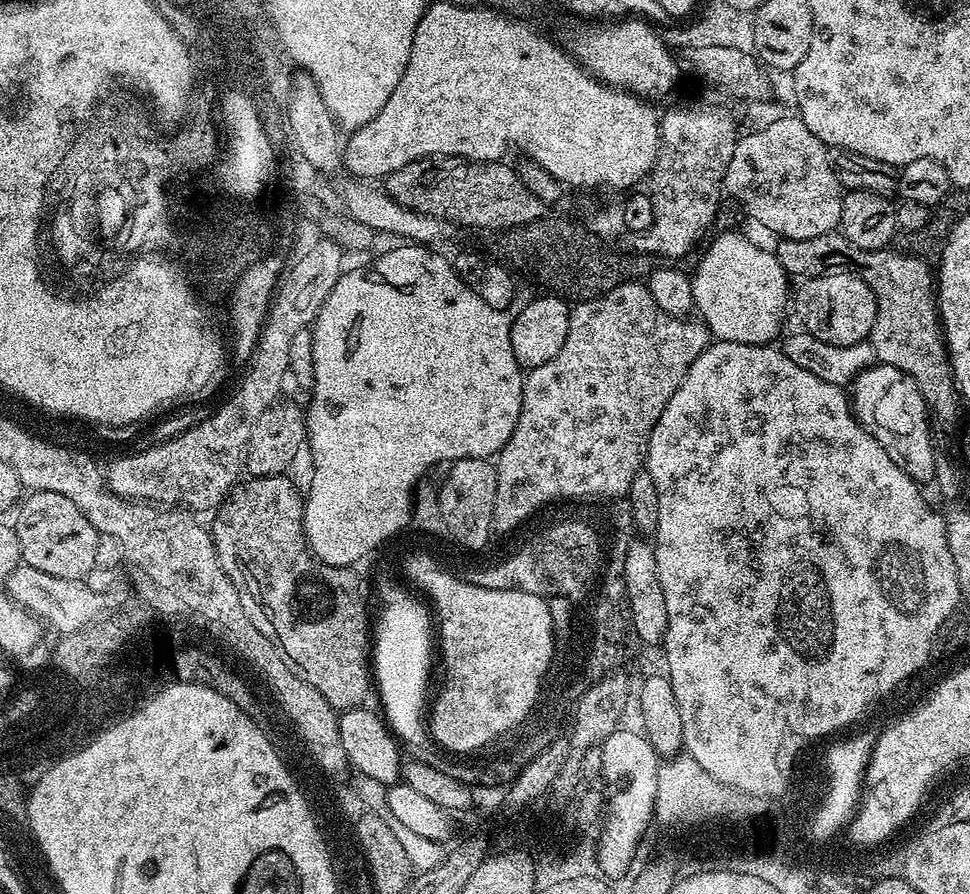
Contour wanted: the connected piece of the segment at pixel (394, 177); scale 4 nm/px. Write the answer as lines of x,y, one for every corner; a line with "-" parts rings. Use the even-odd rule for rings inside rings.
428,157
422,160
415,160
414,162
407,163
406,166
401,168
400,170
396,170
385,179
384,188
387,194
395,203
400,205
403,208
410,209
420,214
424,215
432,215
433,217
442,217
442,219
446,219
450,222
453,222
456,226
470,226
472,228
484,228
486,230
494,230
493,232
501,232
510,228
518,228
518,227
527,227
529,224
532,224
536,220
543,219
548,212
547,204
540,200
536,194
532,194
524,184
522,184
518,174
517,169
515,167
511,168
507,165
508,163
503,161
485,161
485,162
475,162
475,161
459,161
459,162
448,162
445,168
440,168
439,164
441,164
437,159
433,157

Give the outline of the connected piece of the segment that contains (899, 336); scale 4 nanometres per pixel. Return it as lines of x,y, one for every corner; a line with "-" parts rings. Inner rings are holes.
843,232
818,234
818,238
801,240
781,239
774,251
778,262
789,277
811,278
822,270
843,270
860,276
876,295
876,321
870,337
875,359
885,364
887,360
900,360
900,367
908,376
920,381
920,360
916,356
949,356
938,311
938,296
934,291
934,272
916,256
892,252
891,247
866,250
854,246

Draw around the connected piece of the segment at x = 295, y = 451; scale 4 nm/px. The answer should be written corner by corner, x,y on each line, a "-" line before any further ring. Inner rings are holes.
282,400
272,406
264,422
260,422
252,434
247,462
249,477
286,476
292,478
299,488
312,484
313,454
308,446
307,417
301,405

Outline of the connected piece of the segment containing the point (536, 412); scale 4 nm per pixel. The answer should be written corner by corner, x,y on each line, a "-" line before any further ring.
625,282
614,286
606,294
593,300
581,300
570,311
570,330
566,330
566,342
562,342
562,350
550,358
542,366
531,369
524,378
524,393
522,394
522,410
518,414
518,426
514,426
514,434
506,442
506,446
495,457
496,477
498,478
498,494
494,502
496,524
500,528
511,528
521,520
527,512
531,512
541,501
554,496
568,496
576,493
604,494
609,498
623,497
630,490
630,484
640,469
645,467
648,458
648,439
658,422
662,418
662,410
666,410
666,402
674,398
674,390
682,386
682,378
694,366
694,358
702,354
710,343
710,333
703,323
696,318
675,316
662,310
661,306
651,297
647,287
640,282

